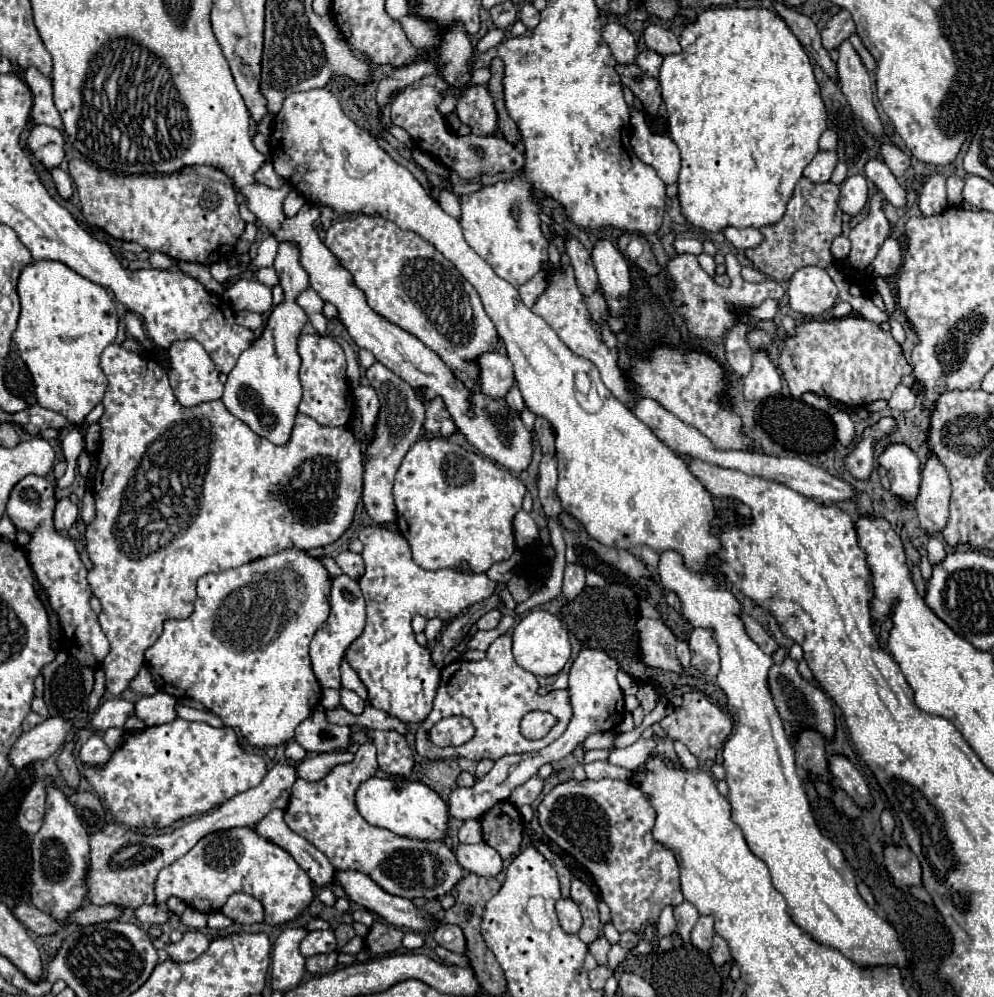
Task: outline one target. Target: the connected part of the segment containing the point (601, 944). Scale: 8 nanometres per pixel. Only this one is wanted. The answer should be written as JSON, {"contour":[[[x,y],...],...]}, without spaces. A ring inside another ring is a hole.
{"contour":[[[597,936],[597,940],[593,940],[589,944],[589,952],[595,956],[597,964],[607,964],[607,952],[609,952],[609,948],[611,948],[611,944],[603,936]]]}

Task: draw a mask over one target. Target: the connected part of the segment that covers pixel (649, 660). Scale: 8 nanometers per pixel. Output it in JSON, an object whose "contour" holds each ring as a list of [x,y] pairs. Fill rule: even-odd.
{"contour":[[[641,618],[637,622],[637,628],[639,628],[643,660],[645,660],[647,666],[669,670],[669,672],[677,672],[677,674],[685,672],[685,668],[681,666],[681,662],[679,662],[679,658],[675,654],[677,638],[665,626],[663,620]]]}

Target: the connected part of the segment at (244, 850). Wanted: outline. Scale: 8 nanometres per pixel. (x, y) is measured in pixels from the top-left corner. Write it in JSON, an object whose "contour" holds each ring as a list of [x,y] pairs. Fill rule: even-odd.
{"contour":[[[229,828],[201,838],[185,856],[159,872],[155,904],[163,904],[171,896],[177,896],[187,906],[211,914],[219,912],[225,900],[235,892],[257,898],[263,904],[265,922],[271,926],[293,920],[315,898],[310,878],[287,850],[265,840],[253,828]]]}

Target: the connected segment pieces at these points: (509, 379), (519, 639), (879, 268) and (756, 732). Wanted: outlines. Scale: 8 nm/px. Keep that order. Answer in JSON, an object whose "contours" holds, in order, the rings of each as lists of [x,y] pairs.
{"contours":[[[[489,352],[479,358],[479,366],[481,366],[481,374],[479,374],[481,392],[493,400],[505,398],[515,382],[513,366],[509,358],[499,352]]],[[[531,610],[521,618],[521,622],[513,630],[513,656],[515,662],[531,674],[553,676],[563,670],[571,656],[569,632],[563,628],[561,620],[555,614],[545,610]]],[[[893,238],[885,240],[885,244],[881,246],[879,254],[873,260],[873,266],[875,266],[875,274],[879,274],[881,278],[887,278],[887,276],[893,276],[899,272],[901,248],[899,248],[897,240],[893,240]]],[[[667,550],[661,554],[659,562],[659,576],[661,584],[667,590],[673,590],[683,604],[683,616],[695,626],[695,628],[713,628],[715,640],[719,642],[719,654],[721,654],[721,670],[717,674],[717,684],[727,694],[727,708],[735,722],[735,730],[729,736],[729,740],[723,746],[723,766],[727,770],[725,782],[729,786],[729,802],[731,802],[731,818],[735,824],[743,830],[743,836],[749,844],[749,850],[761,858],[773,878],[773,886],[785,896],[787,902],[787,914],[791,920],[801,926],[815,942],[823,946],[831,946],[839,950],[843,956],[853,960],[859,966],[901,966],[909,968],[909,958],[905,954],[905,948],[899,942],[899,936],[895,928],[881,918],[873,908],[867,906],[867,902],[859,896],[855,878],[851,874],[849,864],[845,862],[843,852],[839,846],[821,834],[817,828],[817,822],[811,814],[811,806],[807,800],[807,794],[803,790],[801,778],[797,776],[795,768],[795,750],[791,742],[787,740],[787,734],[783,730],[783,722],[777,714],[777,708],[773,704],[769,686],[767,686],[767,672],[773,666],[773,658],[767,656],[745,632],[743,622],[739,618],[741,606],[735,600],[735,596],[721,588],[713,576],[707,574],[695,574],[683,566],[683,558]]]]}

